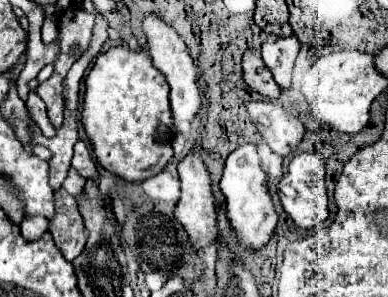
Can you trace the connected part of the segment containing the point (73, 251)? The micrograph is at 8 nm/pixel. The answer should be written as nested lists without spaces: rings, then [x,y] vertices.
[[[63,188],[55,192],[55,220],[49,222],[49,232],[65,260],[75,260],[85,246],[85,226],[77,208],[77,200]]]

